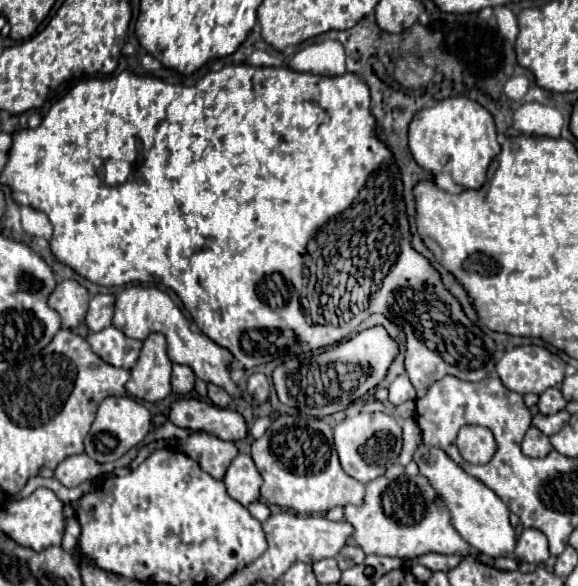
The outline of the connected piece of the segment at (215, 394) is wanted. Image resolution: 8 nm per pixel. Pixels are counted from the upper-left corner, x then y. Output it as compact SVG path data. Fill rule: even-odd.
M208 383L208 397L210 397L210 401L212 401L214 405L218 405L218 407L228 407L228 403L232 401L232 397L230 397L222 387L218 387L218 385L214 385L214 383Z

